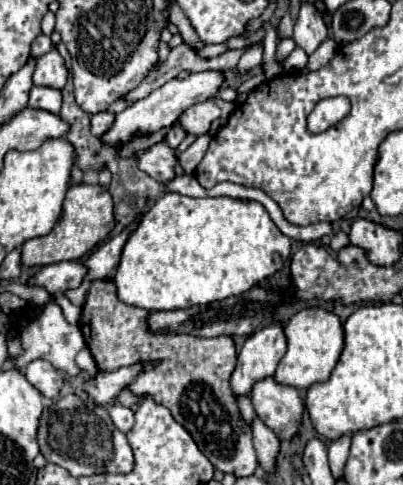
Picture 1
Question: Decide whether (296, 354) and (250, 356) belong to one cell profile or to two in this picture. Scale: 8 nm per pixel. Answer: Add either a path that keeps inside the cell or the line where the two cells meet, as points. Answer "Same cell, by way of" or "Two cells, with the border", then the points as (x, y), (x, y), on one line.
Two cells, with the border (273, 376), (287, 350), (287, 338), (284, 332), (285, 325)

